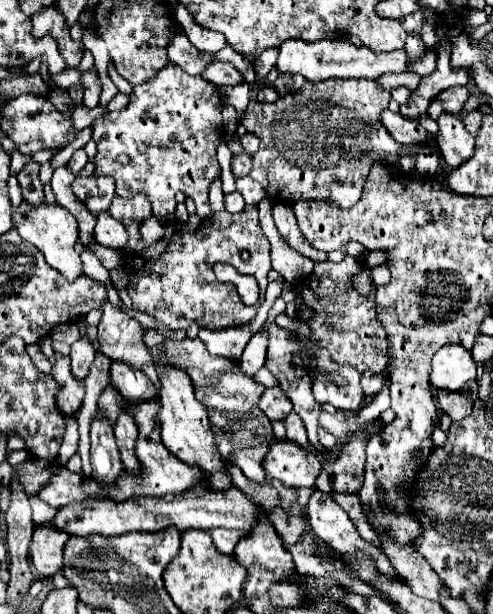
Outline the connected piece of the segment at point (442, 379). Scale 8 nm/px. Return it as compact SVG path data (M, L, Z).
M445 345L433 355L431 385L437 389L459 391L465 383L475 379L477 365L471 359L471 353L461 345Z

